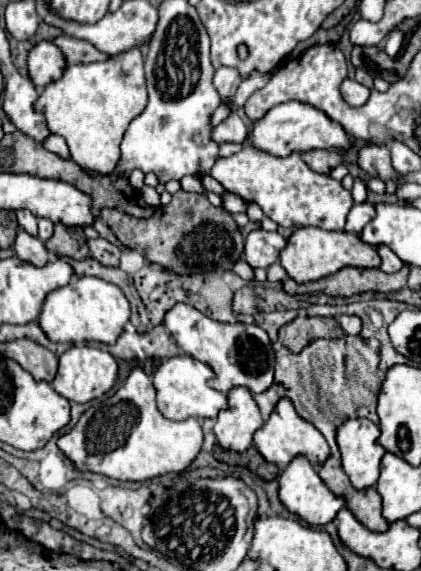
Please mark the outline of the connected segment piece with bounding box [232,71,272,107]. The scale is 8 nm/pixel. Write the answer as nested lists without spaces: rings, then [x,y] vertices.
[[[252,71],[252,73],[242,81],[242,85],[238,87],[238,93],[236,93],[236,97],[234,97],[232,107],[242,107],[242,105],[246,103],[246,99],[248,99],[254,91],[258,91],[260,87],[264,87],[264,85],[268,83],[268,79],[270,79],[270,77],[272,77],[270,73]]]

